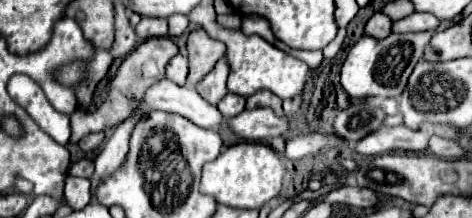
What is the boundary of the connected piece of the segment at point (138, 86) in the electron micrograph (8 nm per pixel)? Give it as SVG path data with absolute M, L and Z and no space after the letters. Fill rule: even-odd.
M156 37L156 39L148 39L144 43L140 43L136 47L136 51L132 51L132 55L128 55L122 65L118 67L116 77L110 83L110 93L108 93L108 101L96 111L96 113L88 113L88 111L74 111L70 115L70 127L72 127L72 135L74 135L74 143L78 143L84 135L94 133L94 131L106 131L108 127L114 127L118 123L122 123L126 117L130 117L134 113L134 109L140 105L144 91L160 81L164 77L164 67L166 63L178 53L178 47L172 39L168 37Z

